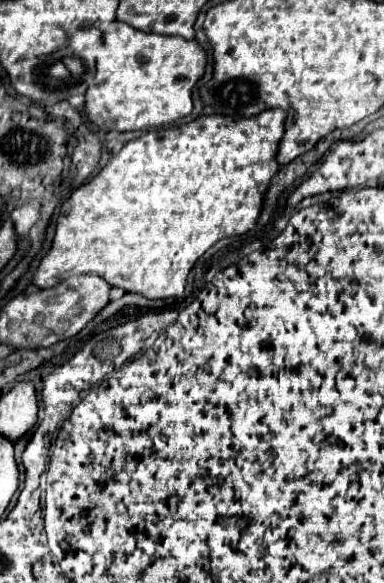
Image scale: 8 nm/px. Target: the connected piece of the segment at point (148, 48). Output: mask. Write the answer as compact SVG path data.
M123 22L109 24L105 50L97 56L97 74L87 88L85 114L103 130L143 130L169 124L193 110L193 86L203 78L207 54L197 40L159 36L131 28Z

